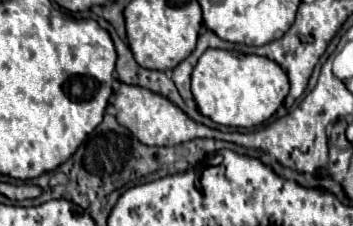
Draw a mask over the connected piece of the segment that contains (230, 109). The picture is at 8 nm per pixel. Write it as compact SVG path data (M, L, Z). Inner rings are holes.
M206 49L192 71L192 95L202 115L226 127L254 127L268 121L288 95L288 77L278 63L224 49Z

